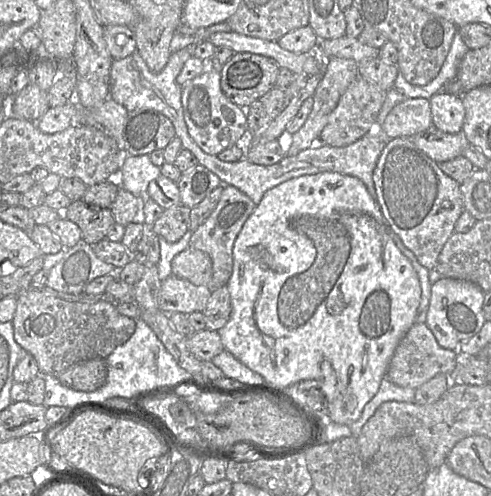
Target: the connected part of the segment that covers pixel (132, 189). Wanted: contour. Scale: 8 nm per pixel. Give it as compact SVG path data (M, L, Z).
M149 155L124 156L116 180L121 188L145 202L149 183L160 175L160 167L151 162Z

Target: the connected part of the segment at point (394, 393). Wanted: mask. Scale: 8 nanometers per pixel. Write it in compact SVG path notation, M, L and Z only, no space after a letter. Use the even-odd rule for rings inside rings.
M386 374L380 383L376 395L364 406L359 419L348 425L351 429L352 436L357 437L364 424L374 414L376 409L384 402L399 401L413 403L415 389L400 387L390 382Z

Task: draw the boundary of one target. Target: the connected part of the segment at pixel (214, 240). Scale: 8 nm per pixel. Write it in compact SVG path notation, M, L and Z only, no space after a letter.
M227 185L223 188L220 200L212 214L192 233L189 247L203 251L211 258L212 290L226 286L233 269L234 242L255 208L256 205L246 194L234 186Z

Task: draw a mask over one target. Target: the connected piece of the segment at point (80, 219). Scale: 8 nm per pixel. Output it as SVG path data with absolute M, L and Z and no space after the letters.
M75 200L62 211L62 217L75 223L81 230L82 240L91 246L106 238L116 223L109 208Z

